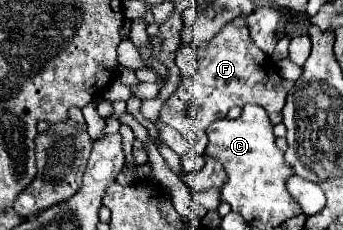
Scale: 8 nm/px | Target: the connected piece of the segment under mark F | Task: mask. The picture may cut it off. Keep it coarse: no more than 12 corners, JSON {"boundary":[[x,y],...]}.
{"boundary":[[245,20],[177,48],[181,82],[159,118],[189,144],[233,106],[273,124],[289,88]]}

